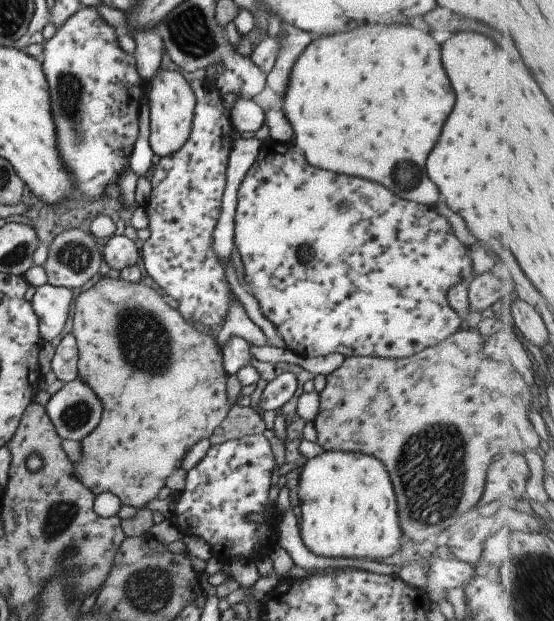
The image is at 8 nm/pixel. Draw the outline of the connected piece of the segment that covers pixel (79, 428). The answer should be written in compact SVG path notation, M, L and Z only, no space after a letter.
M77 377L51 397L46 411L61 440L81 442L97 428L102 404L90 385Z

